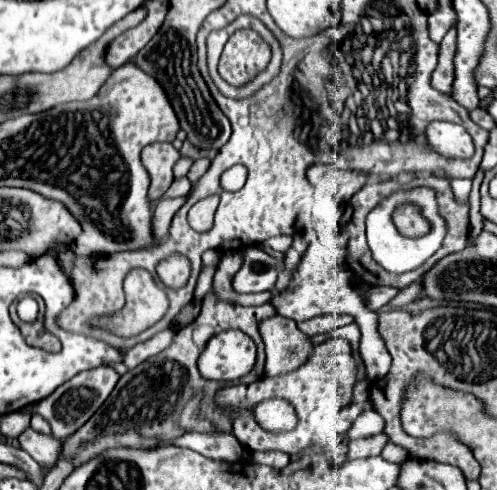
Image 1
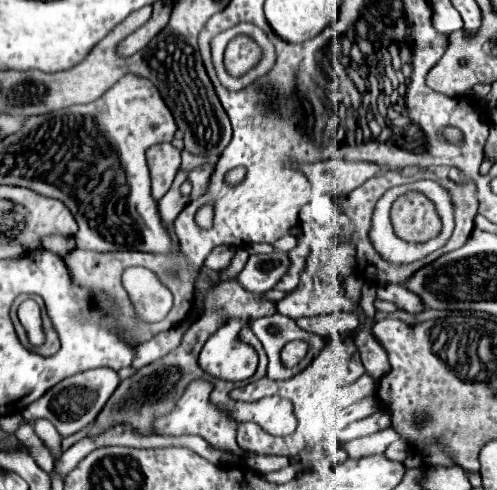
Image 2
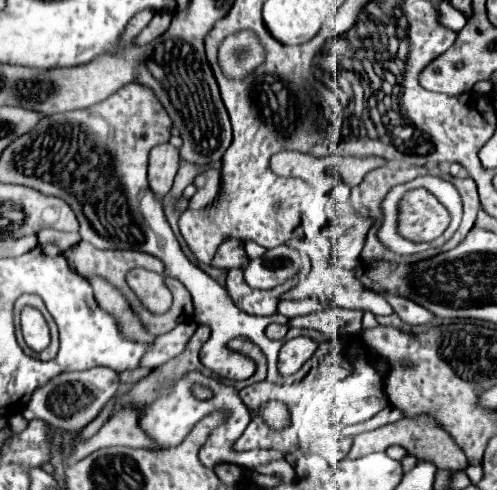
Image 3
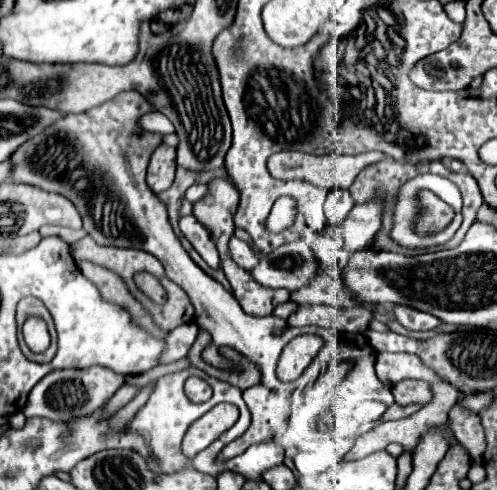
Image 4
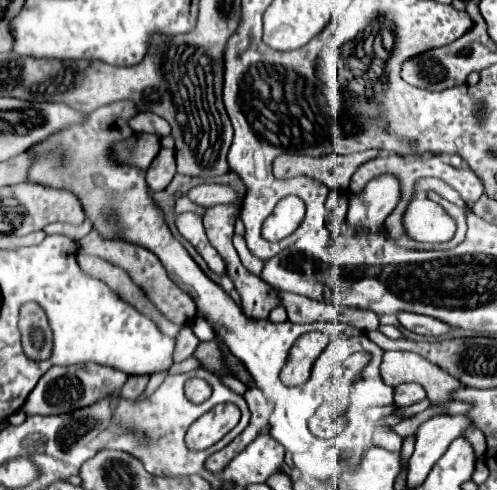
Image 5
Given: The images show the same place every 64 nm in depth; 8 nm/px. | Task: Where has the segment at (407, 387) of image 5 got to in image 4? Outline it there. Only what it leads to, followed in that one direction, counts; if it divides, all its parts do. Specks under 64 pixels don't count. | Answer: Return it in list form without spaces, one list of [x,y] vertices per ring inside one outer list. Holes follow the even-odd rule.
[[[402,380],[396,386],[392,386],[392,394],[396,398],[396,404],[408,406],[408,404],[426,404],[430,402],[430,388],[422,380]]]

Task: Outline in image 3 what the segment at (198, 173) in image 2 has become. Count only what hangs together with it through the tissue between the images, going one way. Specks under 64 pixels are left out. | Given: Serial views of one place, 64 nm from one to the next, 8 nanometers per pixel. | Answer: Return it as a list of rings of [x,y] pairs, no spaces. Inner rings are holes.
[[[208,168],[204,174],[200,174],[196,180],[194,180],[198,192],[194,194],[194,198],[190,200],[188,208],[190,210],[202,210],[202,208],[208,208],[212,206],[218,196],[222,194],[222,176],[220,176],[220,170],[216,168]]]

